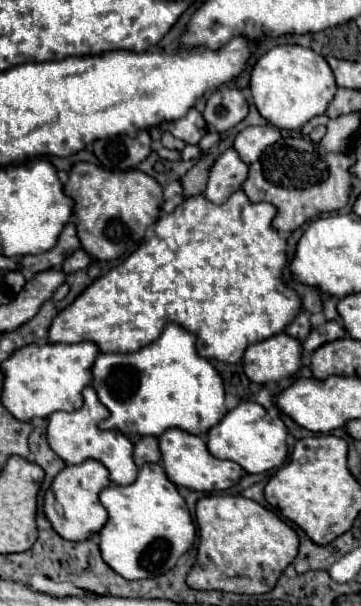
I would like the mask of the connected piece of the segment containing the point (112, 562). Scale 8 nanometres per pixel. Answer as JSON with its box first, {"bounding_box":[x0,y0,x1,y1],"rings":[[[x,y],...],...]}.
{"bounding_box":[100,464,196,580],"rings":[[[144,464],[138,478],[128,486],[106,486],[100,492],[100,502],[108,510],[108,522],[100,530],[100,552],[104,562],[126,580],[166,574],[194,544],[196,528],[192,516],[160,464]]]}

